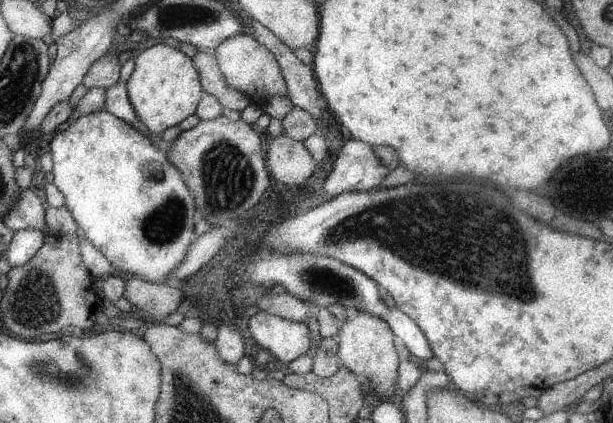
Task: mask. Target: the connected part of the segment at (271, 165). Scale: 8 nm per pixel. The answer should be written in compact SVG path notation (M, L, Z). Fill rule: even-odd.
M285 134L272 137L265 154L263 160L269 177L288 186L303 185L316 164L301 142L291 140Z

